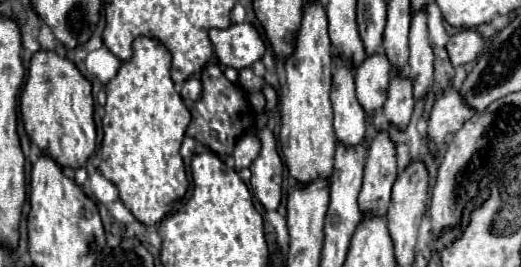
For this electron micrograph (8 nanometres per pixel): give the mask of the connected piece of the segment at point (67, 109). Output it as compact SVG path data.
M37 51L31 59L29 79L21 91L21 117L25 131L45 157L51 157L63 169L79 169L95 151L95 123L91 83L77 67L57 53Z

